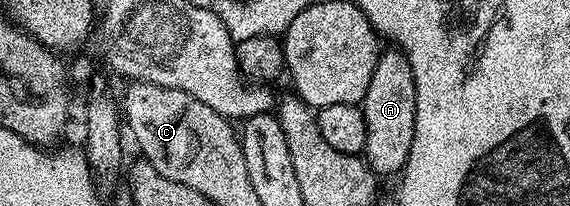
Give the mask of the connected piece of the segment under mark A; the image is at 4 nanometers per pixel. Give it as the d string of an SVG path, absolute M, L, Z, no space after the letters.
M398 49L384 50L379 56L377 65L373 69L373 77L369 77L369 89L365 93L361 104L363 120L365 121L365 137L363 138L362 158L376 176L391 175L402 172L407 164L409 149L413 139L413 125L415 124L415 82L409 69L409 61Z

